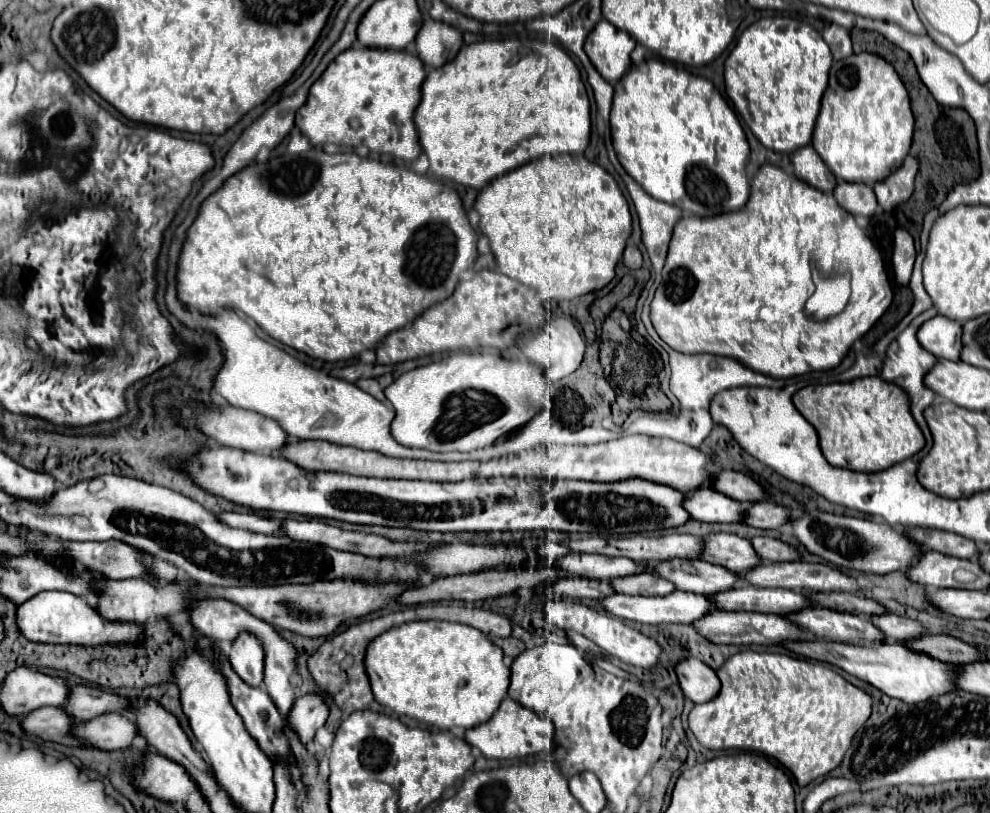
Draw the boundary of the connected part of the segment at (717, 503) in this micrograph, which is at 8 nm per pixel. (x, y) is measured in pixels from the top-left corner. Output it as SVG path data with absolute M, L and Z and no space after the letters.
M713 487L697 489L697 493L687 495L689 501L685 501L685 509L693 513L693 519L707 521L707 523L745 523L745 511L747 505L741 501L735 501Z

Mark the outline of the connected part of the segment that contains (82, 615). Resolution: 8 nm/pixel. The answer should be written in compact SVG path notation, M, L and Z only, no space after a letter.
M41 591L17 605L17 629L27 641L39 643L73 643L73 645L99 645L101 641L139 641L143 629L135 623L109 625L109 621L99 621L93 613L93 603L89 599L73 597L61 591Z

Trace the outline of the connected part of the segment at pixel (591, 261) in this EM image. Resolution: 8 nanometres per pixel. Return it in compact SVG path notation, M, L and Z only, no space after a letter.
M545 155L545 157L539 157L539 159L533 159L529 161L527 165L515 169L515 171L509 171L507 175L501 175L497 177L495 181L491 181L487 187L481 189L479 197L477 197L477 203L475 203L475 209L479 211L481 215L481 231L489 237L489 245L493 249L493 255L497 259L497 265L499 265L499 271L505 273L507 277L515 279L515 281L521 281L533 289L539 291L541 299L543 301L555 301L555 299L575 299L575 297L581 297L581 295L587 295L587 293L593 293L593 291L599 291L603 289L605 285L611 283L611 279L615 277L615 267L617 263L621 261L623 257L623 249L627 245L627 239L633 231L631 227L631 211L629 211L629 203L625 199L625 195L621 193L617 181L613 179L611 173L607 173L603 167L599 167L597 163L591 163L587 161L583 155Z

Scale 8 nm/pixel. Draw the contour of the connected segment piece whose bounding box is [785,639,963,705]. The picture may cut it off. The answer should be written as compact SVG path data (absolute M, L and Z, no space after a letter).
M801 641L801 643L785 643L785 647L801 657L809 657L815 661L831 663L849 675L855 675L857 679L877 687L889 697L895 697L903 703L909 705L919 705L925 703L933 697L947 695L951 691L957 691L955 677L961 673L961 665L951 665L945 661L939 661L927 653L919 653L915 649L909 649L903 643L891 643L887 641L885 645L841 645L841 643L831 643L831 641Z

